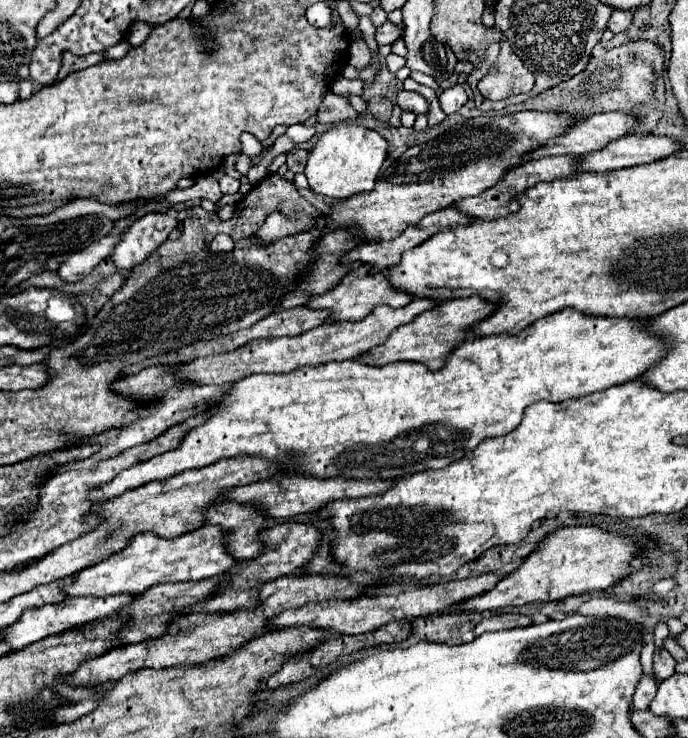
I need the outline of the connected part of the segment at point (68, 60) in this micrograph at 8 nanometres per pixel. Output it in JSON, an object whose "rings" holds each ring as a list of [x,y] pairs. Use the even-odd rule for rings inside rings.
{"rings":[[[97,52],[97,54],[89,54],[89,56],[73,56],[73,54],[63,54],[63,66],[61,66],[61,72],[57,76],[57,80],[61,80],[63,76],[67,76],[69,72],[73,70],[81,70],[81,68],[87,68],[87,66],[93,66],[97,62],[103,62],[105,60],[105,54],[103,52]]]}

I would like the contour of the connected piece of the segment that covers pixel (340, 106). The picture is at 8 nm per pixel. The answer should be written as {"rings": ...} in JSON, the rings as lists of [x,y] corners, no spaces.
{"rings":[[[327,90],[321,98],[321,106],[317,110],[317,122],[321,124],[331,124],[331,122],[341,122],[347,118],[355,118],[357,112],[349,106],[349,102],[331,90]]]}

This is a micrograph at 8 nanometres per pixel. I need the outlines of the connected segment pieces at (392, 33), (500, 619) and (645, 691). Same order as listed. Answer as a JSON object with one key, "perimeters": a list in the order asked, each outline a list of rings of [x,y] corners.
{"perimeters":[[[[385,22],[383,26],[379,26],[377,28],[377,32],[375,32],[375,40],[377,40],[377,44],[379,46],[383,46],[383,44],[393,44],[397,38],[399,38],[399,28],[395,26],[395,24],[391,24],[391,22]]],[[[495,614],[491,618],[485,618],[479,626],[475,626],[475,634],[481,636],[491,630],[507,630],[507,628],[519,628],[519,626],[531,626],[531,618],[523,614]]],[[[643,674],[633,694],[633,708],[647,708],[651,702],[651,696],[655,696],[655,688],[657,688],[657,680]]]]}

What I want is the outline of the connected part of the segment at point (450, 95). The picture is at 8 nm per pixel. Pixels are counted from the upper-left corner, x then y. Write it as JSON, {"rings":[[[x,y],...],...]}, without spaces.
{"rings":[[[455,84],[453,88],[443,90],[443,94],[439,96],[439,102],[441,102],[441,108],[445,110],[445,114],[457,112],[467,102],[467,94],[465,94],[463,84]]]}

